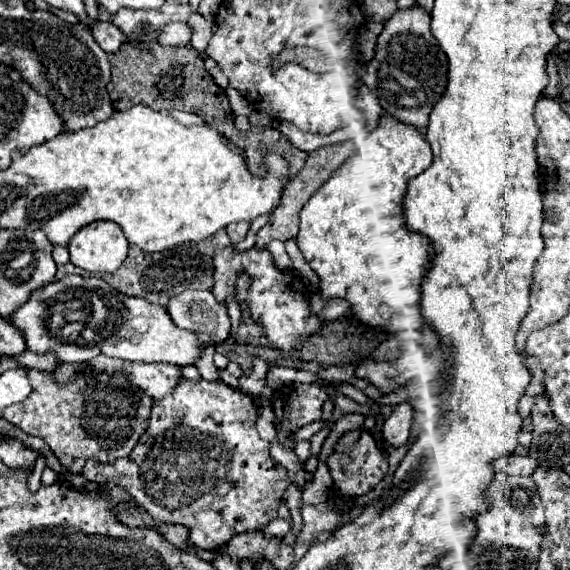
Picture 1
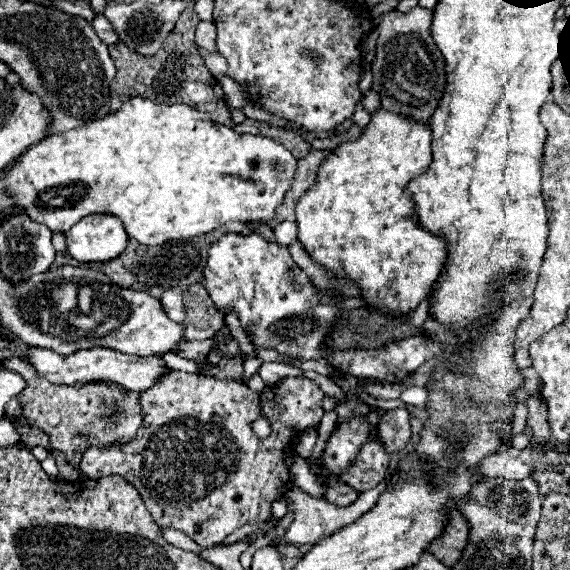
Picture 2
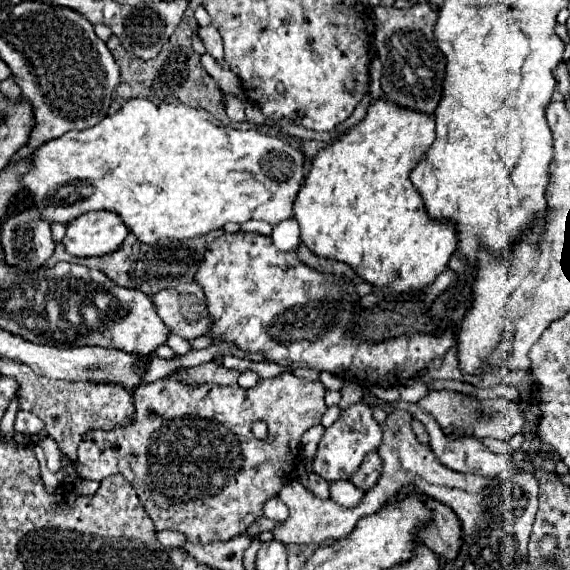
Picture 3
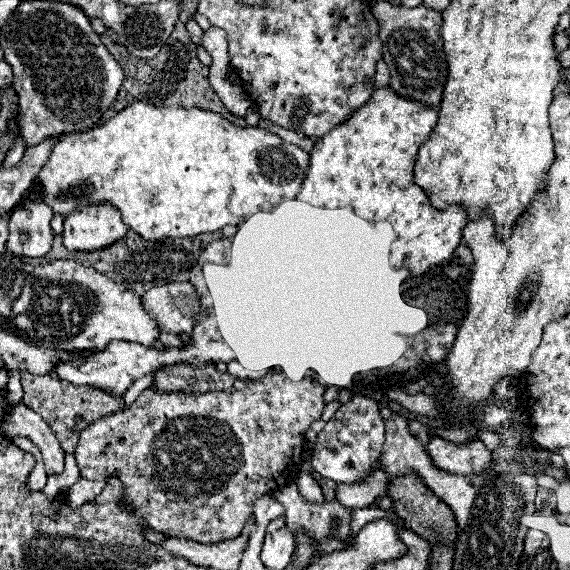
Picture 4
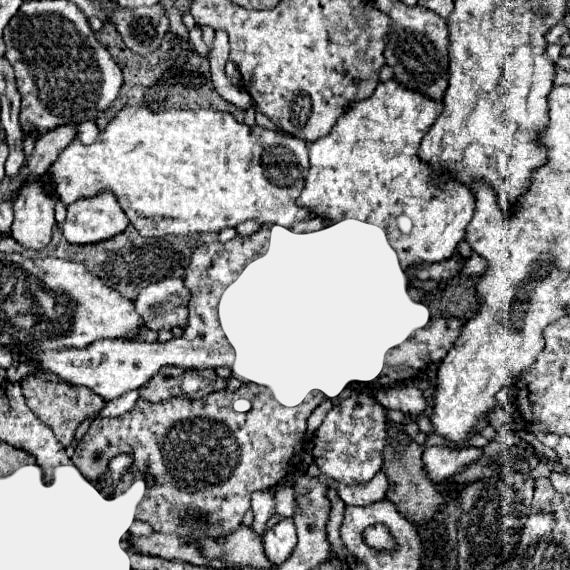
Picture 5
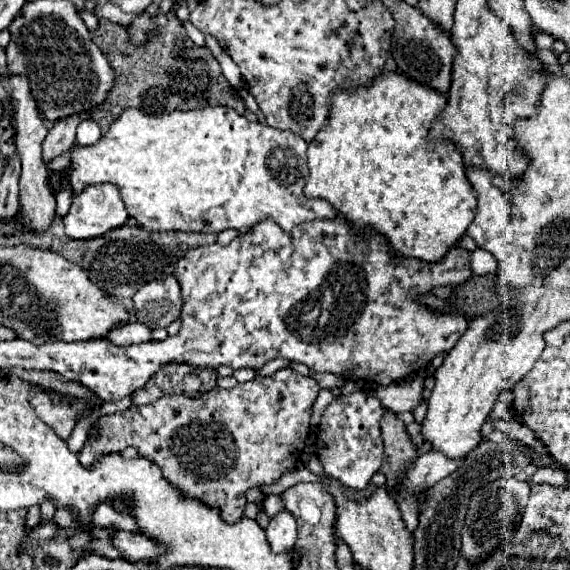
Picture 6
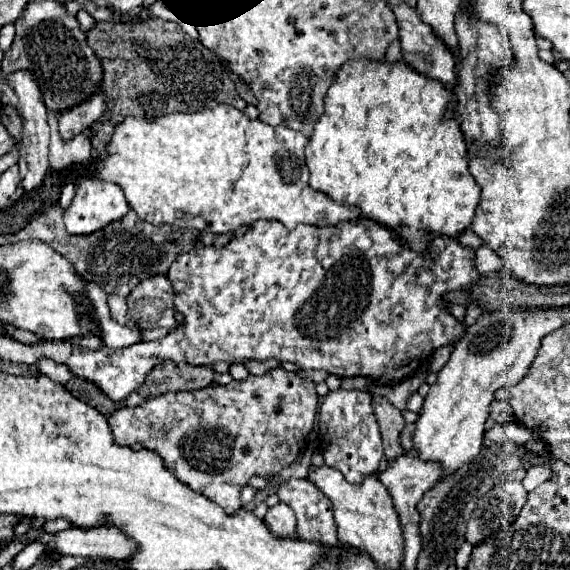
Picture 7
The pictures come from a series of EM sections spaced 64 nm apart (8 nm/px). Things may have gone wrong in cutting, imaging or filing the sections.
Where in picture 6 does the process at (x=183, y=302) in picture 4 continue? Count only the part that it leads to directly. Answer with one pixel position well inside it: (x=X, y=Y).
(x=158, y=305)

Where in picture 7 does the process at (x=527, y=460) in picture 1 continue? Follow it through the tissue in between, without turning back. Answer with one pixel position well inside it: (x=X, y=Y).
(x=408, y=478)

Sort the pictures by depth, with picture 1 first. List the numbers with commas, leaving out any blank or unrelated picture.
1, 2, 3, 4, 5, 6, 7

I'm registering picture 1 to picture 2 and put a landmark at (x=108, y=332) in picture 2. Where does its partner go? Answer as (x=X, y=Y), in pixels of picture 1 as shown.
(x=109, y=337)

